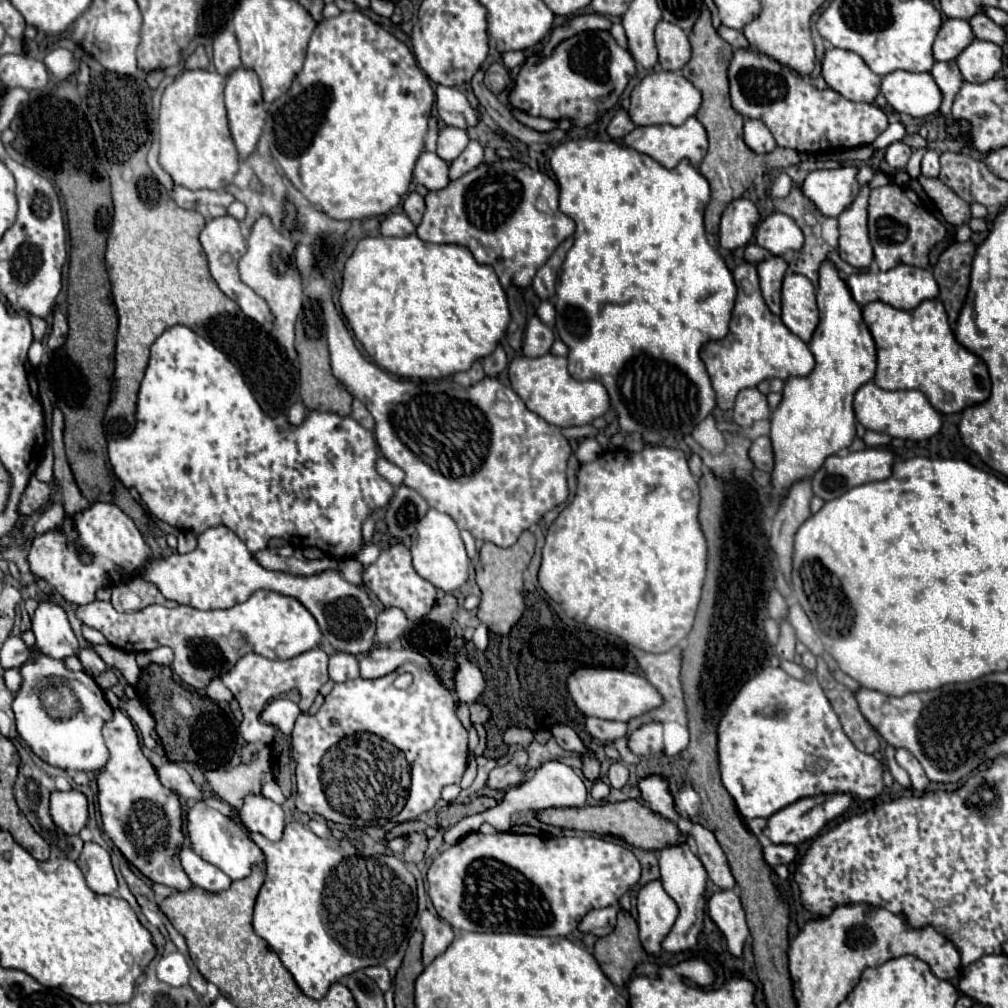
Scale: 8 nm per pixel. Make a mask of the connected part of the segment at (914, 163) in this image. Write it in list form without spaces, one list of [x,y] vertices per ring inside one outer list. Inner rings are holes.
[[[927,147],[917,149],[917,151],[909,158],[905,169],[912,179],[917,179],[917,177],[921,175],[921,159],[923,159],[925,151],[927,151]]]

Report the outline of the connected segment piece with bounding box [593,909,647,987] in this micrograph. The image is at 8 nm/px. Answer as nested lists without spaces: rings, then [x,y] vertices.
[[[619,909],[615,929],[597,939],[593,957],[617,987],[627,983],[627,975],[631,975],[635,965],[647,957],[637,937],[637,921],[631,917],[631,913]]]

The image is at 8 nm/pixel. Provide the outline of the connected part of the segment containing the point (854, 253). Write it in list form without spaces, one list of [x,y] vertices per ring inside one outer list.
[[[863,185],[855,201],[837,217],[839,221],[839,255],[857,269],[873,263],[873,249],[867,235],[867,197],[869,187]]]

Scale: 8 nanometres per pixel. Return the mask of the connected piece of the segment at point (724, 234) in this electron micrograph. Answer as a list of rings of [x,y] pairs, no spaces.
[[[741,197],[741,199],[731,201],[725,207],[723,217],[721,217],[719,245],[725,249],[745,247],[749,239],[753,237],[757,221],[759,221],[759,211],[749,199]]]

